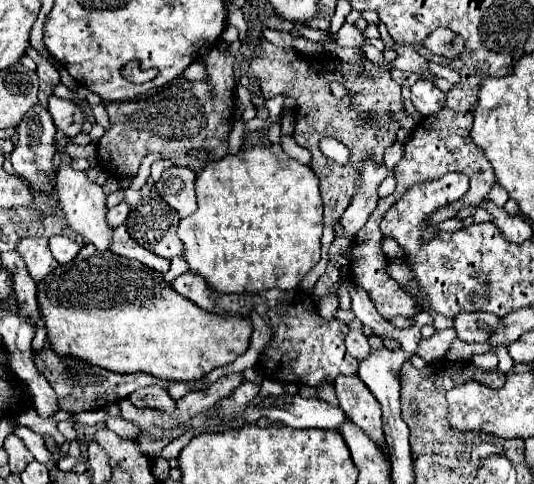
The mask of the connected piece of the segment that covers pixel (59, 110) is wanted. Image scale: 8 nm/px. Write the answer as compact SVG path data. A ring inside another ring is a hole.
M49 97L49 113L55 121L55 127L65 133L65 137L75 137L83 125L83 113L73 105L73 101Z

